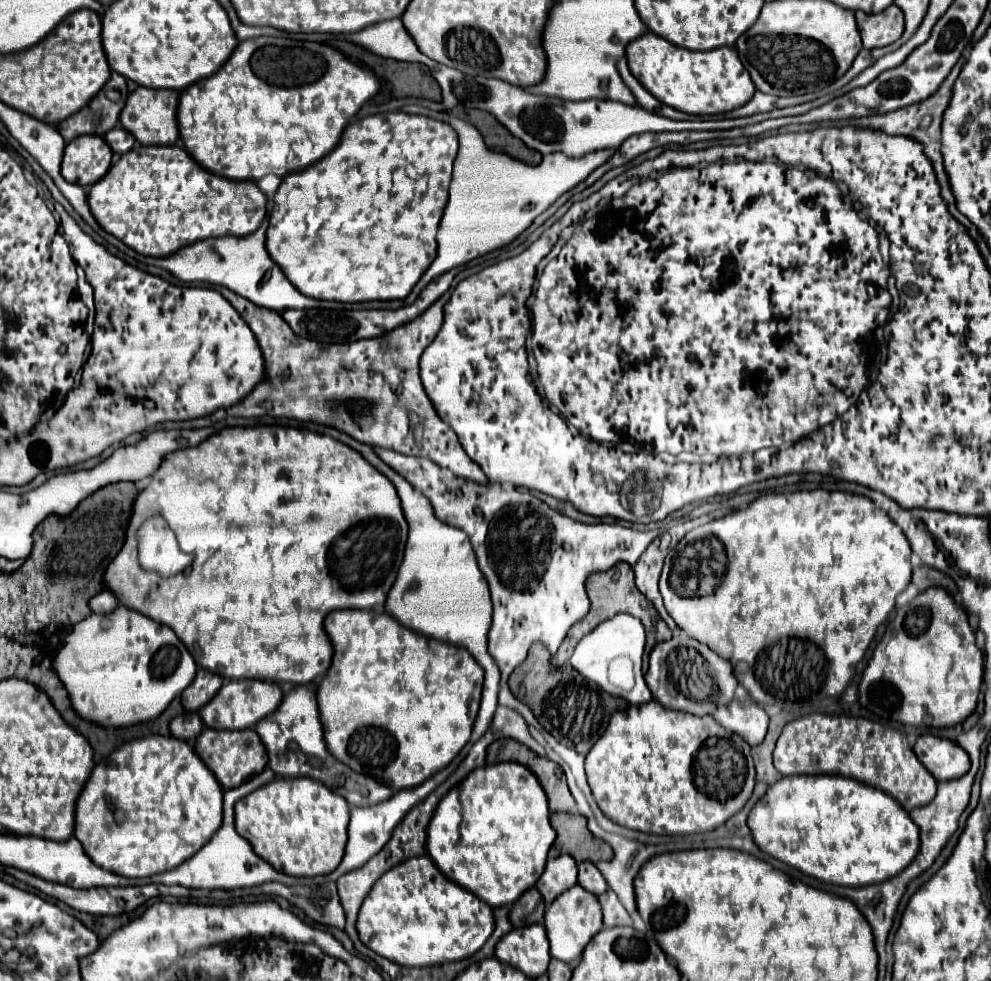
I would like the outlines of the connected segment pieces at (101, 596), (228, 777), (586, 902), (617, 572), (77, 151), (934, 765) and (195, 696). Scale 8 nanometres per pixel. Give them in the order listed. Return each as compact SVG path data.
M108 589L100 591L98 595L94 595L94 597L90 599L90 611L92 611L92 613L100 613L100 615L112 613L118 605L120 605L118 597L116 597L112 591L108 591Z
M204 729L202 735L196 739L194 745L200 759L208 765L208 769L216 775L222 789L238 787L246 779L262 773L262 769L268 765L268 753L254 729L242 729L242 731L218 731L218 729Z
M574 885L564 891L546 909L546 933L550 941L550 955L562 959L564 963L578 961L590 939L602 929L602 907L594 893L586 891L582 885Z
M618 563L618 565L614 565L610 571L606 571L606 573L594 573L588 581L586 581L586 591L588 591L588 597L590 597L590 603L592 603L592 607L590 607L590 613L586 615L586 619L584 621L580 621L572 631L570 631L570 641L576 641L576 639L580 639L580 637L584 637L588 631L592 631L596 625L600 625L602 621L606 621L608 617L614 617L614 615L618 615L618 613L628 613L628 615L632 615L632 617L638 617L640 621L642 621L642 625L646 627L646 649L652 649L654 647L654 643L658 643L658 641L664 641L664 639L670 639L670 629L666 627L666 623L660 619L660 615L656 613L656 609L654 609L654 605L646 599L646 597L642 597L642 593L638 591L638 587L636 587L636 583L634 583L634 571L632 571L632 567L628 565L628 563Z
M82 135L66 145L62 175L70 183L94 185L112 165L112 149L98 135Z
M920 735L914 753L920 763L936 777L936 781L958 779L970 769L968 753L954 741L940 739L934 735Z
M198 669L198 675L190 683L190 687L186 687L186 691L182 691L184 709L198 711L200 707L204 707L216 695L216 691L222 687L222 681L224 679L220 675L214 675L212 671L206 671L206 669Z

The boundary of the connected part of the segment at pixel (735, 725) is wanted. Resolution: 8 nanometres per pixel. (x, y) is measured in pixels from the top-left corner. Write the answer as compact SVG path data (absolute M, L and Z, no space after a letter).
M734 699L730 705L718 707L718 711L714 711L714 719L728 731L742 735L750 747L760 745L768 731L768 715L754 701Z

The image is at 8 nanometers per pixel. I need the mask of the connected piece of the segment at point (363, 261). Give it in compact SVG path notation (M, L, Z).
M388 113L350 123L330 155L282 179L266 231L270 257L282 267L290 283L312 299L344 303L404 299L436 257L436 231L448 201L456 153L456 131L430 117Z

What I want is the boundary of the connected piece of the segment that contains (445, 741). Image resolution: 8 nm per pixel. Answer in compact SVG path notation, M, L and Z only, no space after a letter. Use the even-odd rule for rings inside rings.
M340 609L340 611L330 611L324 621L324 629L334 645L334 657L332 657L332 667L328 669L326 677L318 685L318 707L320 707L320 719L324 725L324 739L328 745L328 751L342 763L350 765L354 771L376 777L382 785L390 785L396 791L406 789L406 787L416 787L418 783L424 783L428 777L432 777L436 771L444 769L458 753L460 749L468 743L470 731L480 707L480 693L482 693L482 683L484 683L484 669L476 663L476 659L464 649L456 647L444 641L436 641L430 637L424 637L408 627L402 627L392 615L388 613L376 613L376 611L364 611L364 609Z

